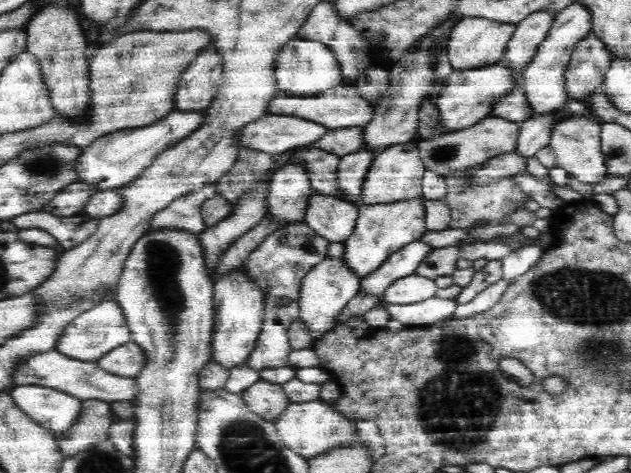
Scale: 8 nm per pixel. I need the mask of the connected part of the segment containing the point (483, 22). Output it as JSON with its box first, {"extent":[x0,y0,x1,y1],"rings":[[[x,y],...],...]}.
{"extent":[445,16,516,70],"rings":[[[469,16],[455,23],[451,34],[449,35],[445,55],[452,69],[473,70],[489,64],[495,64],[502,60],[507,41],[511,38],[516,24],[510,22],[501,22],[489,18],[475,18]]]}

